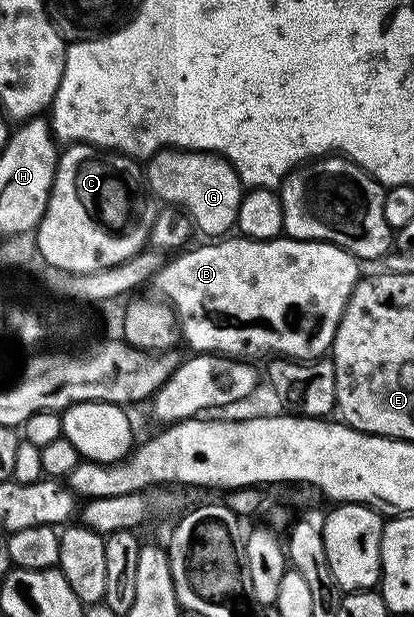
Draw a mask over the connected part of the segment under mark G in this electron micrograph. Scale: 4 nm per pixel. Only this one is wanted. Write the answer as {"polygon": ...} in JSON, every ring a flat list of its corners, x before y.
{"polygon":[[163,149,151,155,145,164,144,183,155,200,163,199,163,204,182,208,206,237,226,237,235,230,244,184,225,157,208,151]]}

